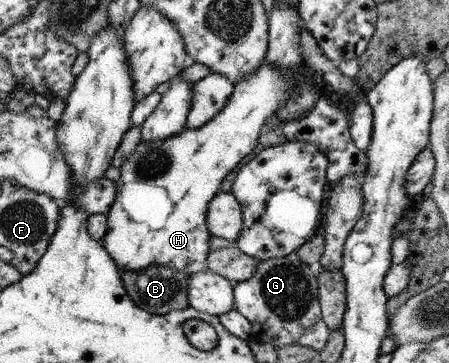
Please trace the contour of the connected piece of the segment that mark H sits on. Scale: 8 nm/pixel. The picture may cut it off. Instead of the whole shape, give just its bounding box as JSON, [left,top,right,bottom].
[100,63,319,274]

